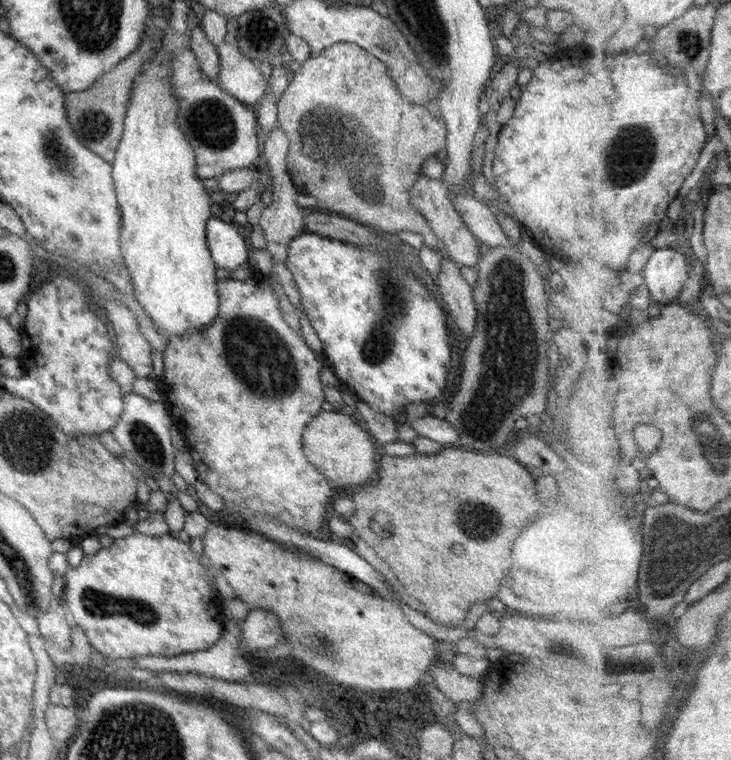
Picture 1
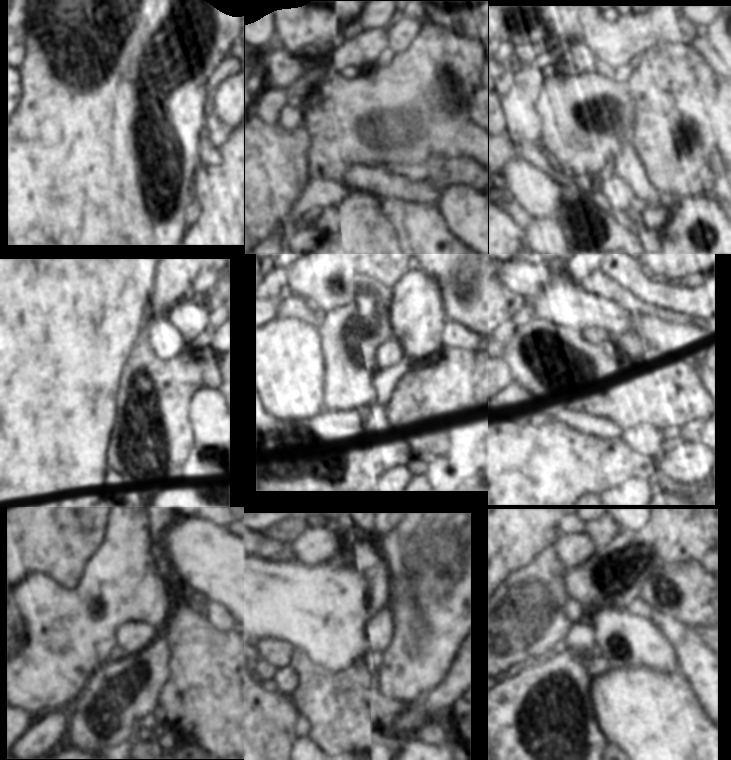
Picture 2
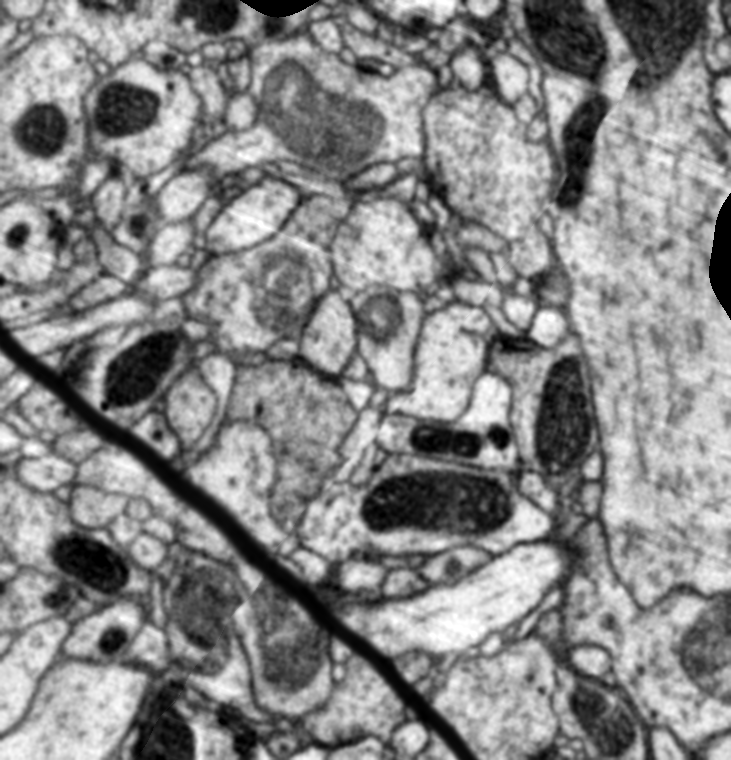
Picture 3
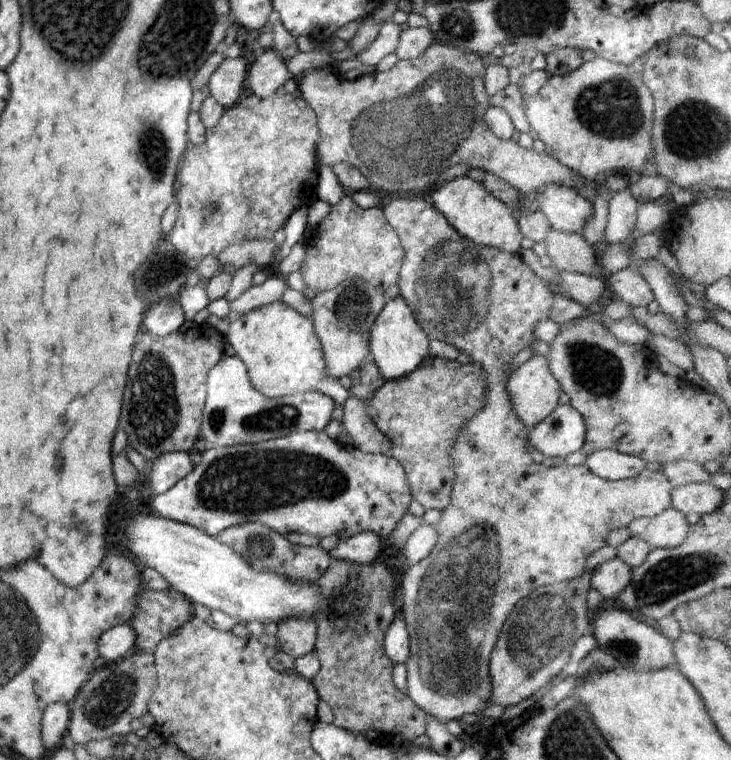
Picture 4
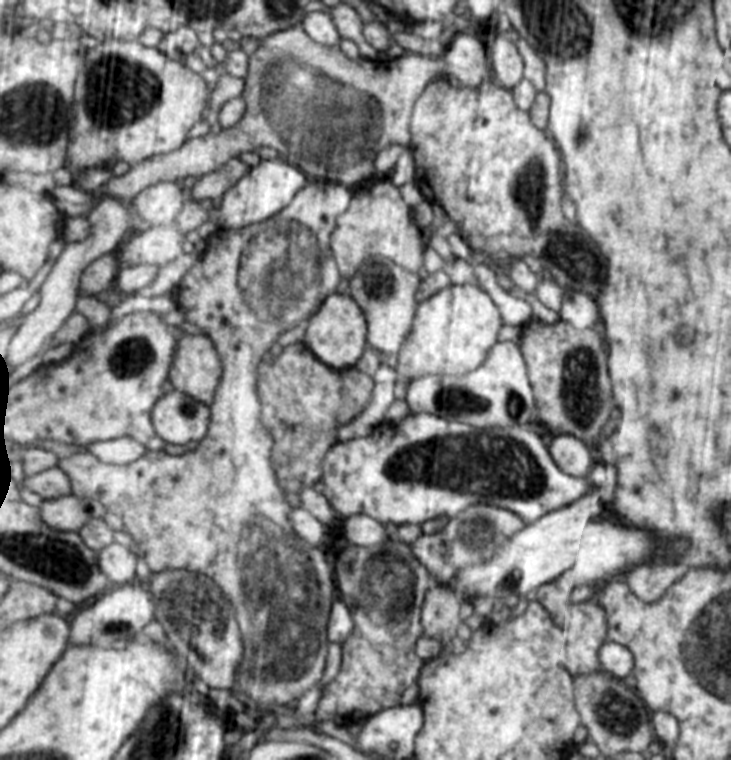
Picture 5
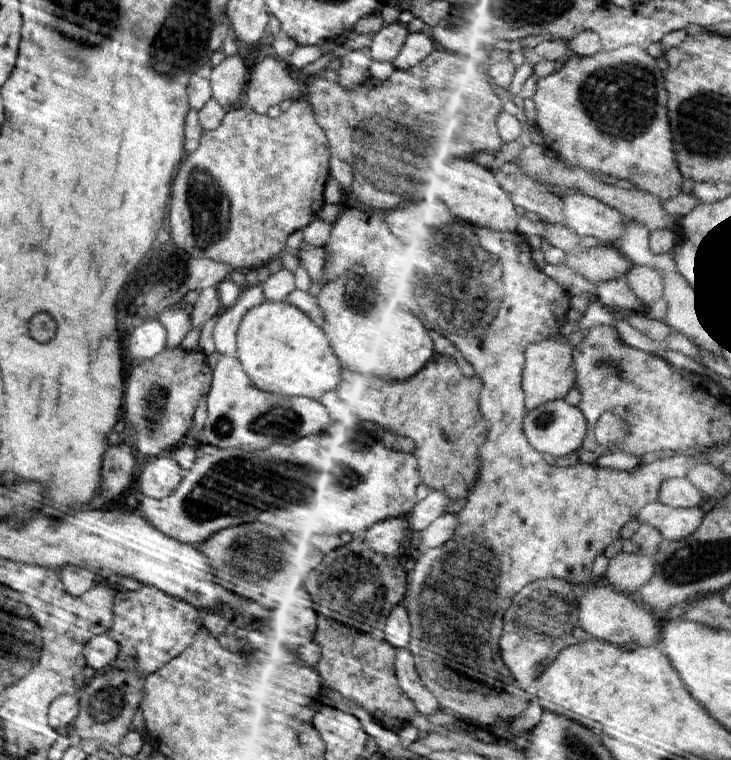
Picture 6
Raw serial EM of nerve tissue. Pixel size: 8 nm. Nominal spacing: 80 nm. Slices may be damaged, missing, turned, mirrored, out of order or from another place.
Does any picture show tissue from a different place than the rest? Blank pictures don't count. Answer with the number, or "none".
1

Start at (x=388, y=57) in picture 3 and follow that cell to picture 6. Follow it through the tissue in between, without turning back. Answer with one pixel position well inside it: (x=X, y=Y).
(x=385, y=47)

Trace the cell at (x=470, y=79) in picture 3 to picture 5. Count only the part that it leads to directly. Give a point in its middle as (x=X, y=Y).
(x=329, y=116)

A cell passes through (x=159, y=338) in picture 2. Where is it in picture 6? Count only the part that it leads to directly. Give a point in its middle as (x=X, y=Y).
(x=146, y=342)

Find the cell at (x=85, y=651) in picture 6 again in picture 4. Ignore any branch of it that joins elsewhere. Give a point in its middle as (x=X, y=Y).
(x=117, y=643)

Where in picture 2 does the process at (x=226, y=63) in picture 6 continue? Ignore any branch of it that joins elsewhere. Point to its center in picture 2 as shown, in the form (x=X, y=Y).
(x=232, y=99)

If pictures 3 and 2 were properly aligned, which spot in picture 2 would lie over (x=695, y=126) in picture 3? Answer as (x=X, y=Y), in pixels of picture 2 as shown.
(x=36, y=125)

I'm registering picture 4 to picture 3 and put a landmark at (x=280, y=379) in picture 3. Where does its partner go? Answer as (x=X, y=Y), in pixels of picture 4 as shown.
(x=445, y=375)

